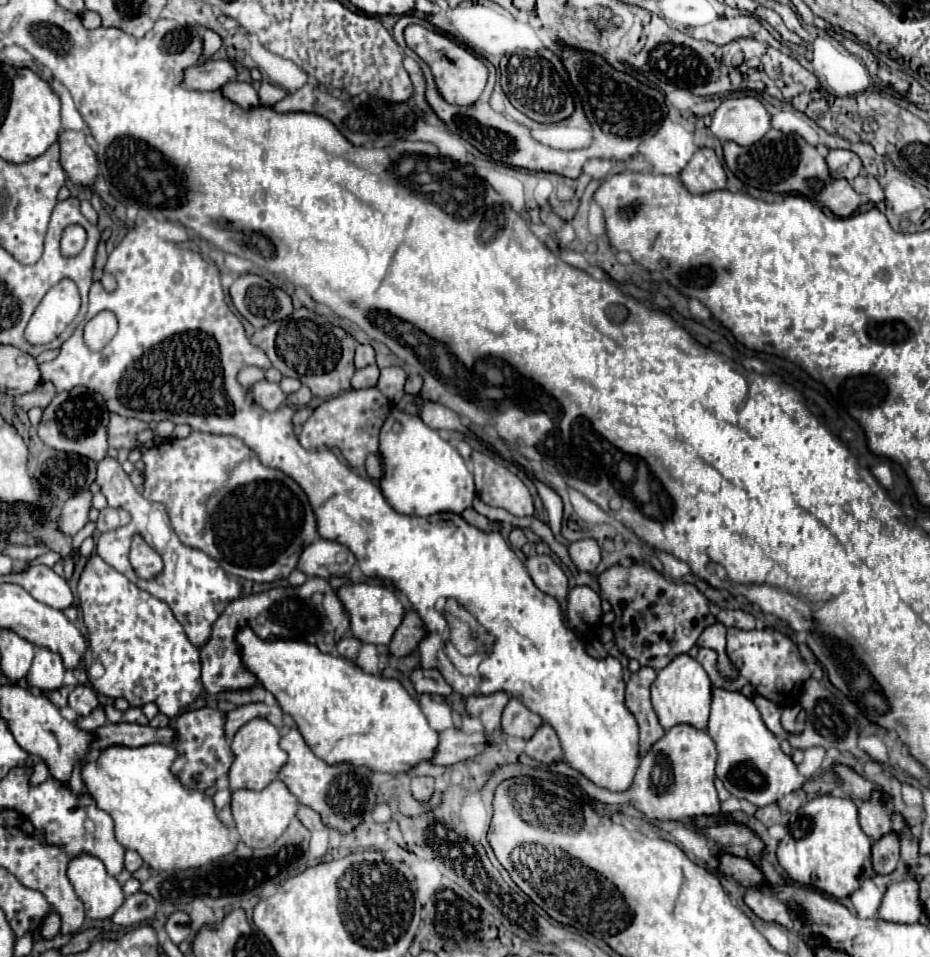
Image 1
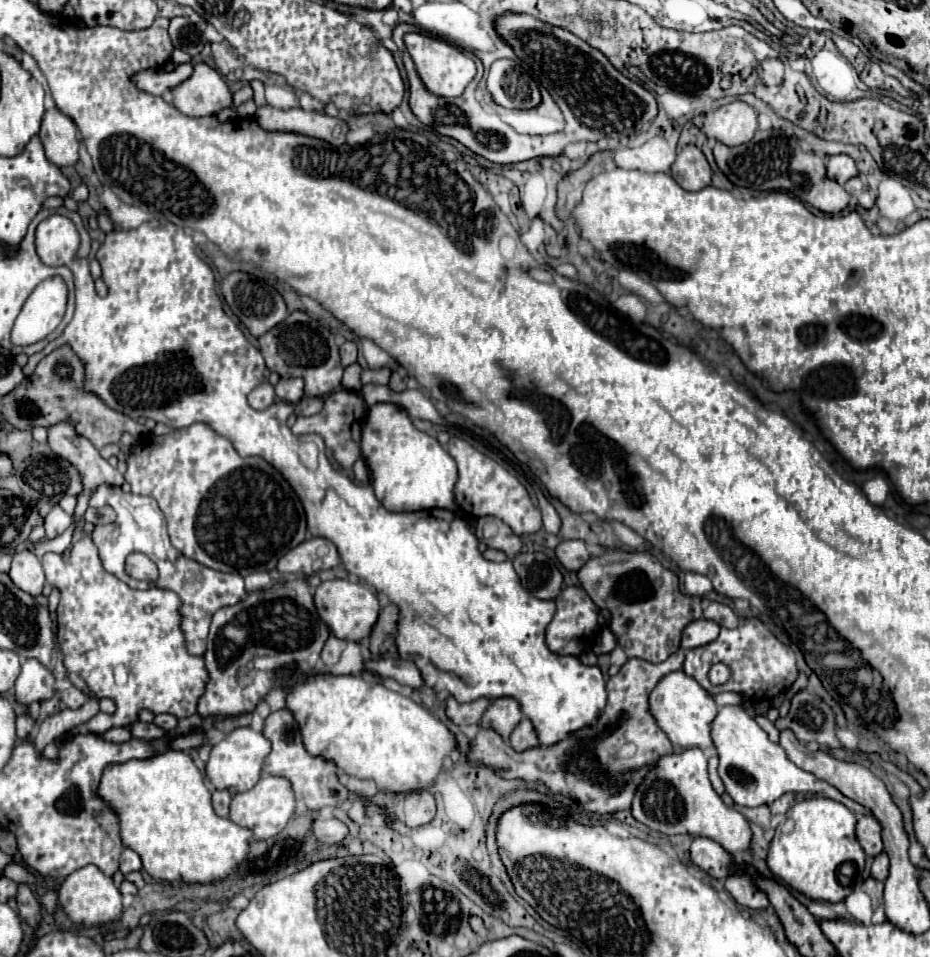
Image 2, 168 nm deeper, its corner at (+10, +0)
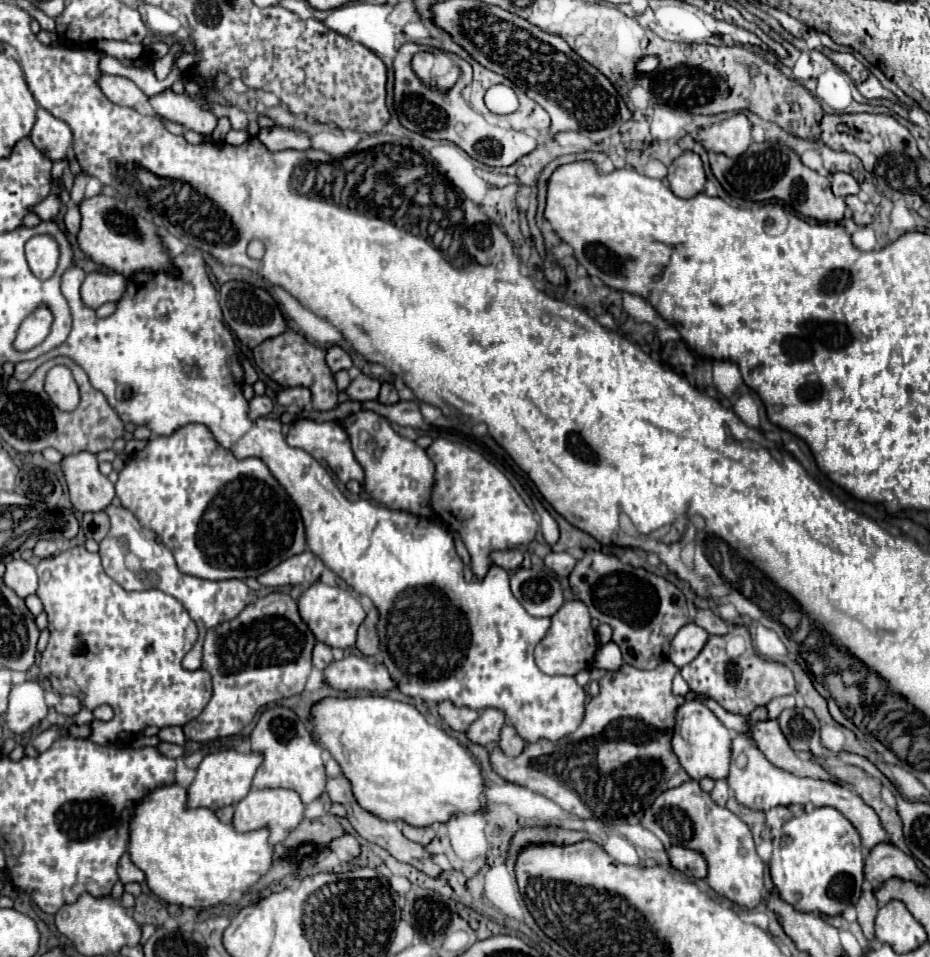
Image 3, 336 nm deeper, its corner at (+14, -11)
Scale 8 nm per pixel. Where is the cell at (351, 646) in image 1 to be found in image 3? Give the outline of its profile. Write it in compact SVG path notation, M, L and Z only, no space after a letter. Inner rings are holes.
M318 642L314 646L314 650L312 650L312 666L318 668L318 670L324 670L332 660L334 660L332 658L332 648L328 648L326 644Z

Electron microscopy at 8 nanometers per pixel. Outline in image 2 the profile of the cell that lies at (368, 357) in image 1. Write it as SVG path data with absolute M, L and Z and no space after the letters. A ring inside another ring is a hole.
M344 341L340 347L340 355L342 355L342 367L348 367L352 363L356 363L358 351L356 351L356 343L354 341Z

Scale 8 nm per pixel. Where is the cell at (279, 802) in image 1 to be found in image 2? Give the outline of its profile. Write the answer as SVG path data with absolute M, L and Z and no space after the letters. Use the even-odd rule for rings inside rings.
M264 775L252 789L244 791L244 793L236 793L232 797L230 803L230 819L246 829L252 829L252 839L254 841L264 841L268 837L274 837L276 833L280 833L280 829L284 829L284 825L288 823L288 819L294 813L294 791L288 779L284 777L272 777L272 775Z

